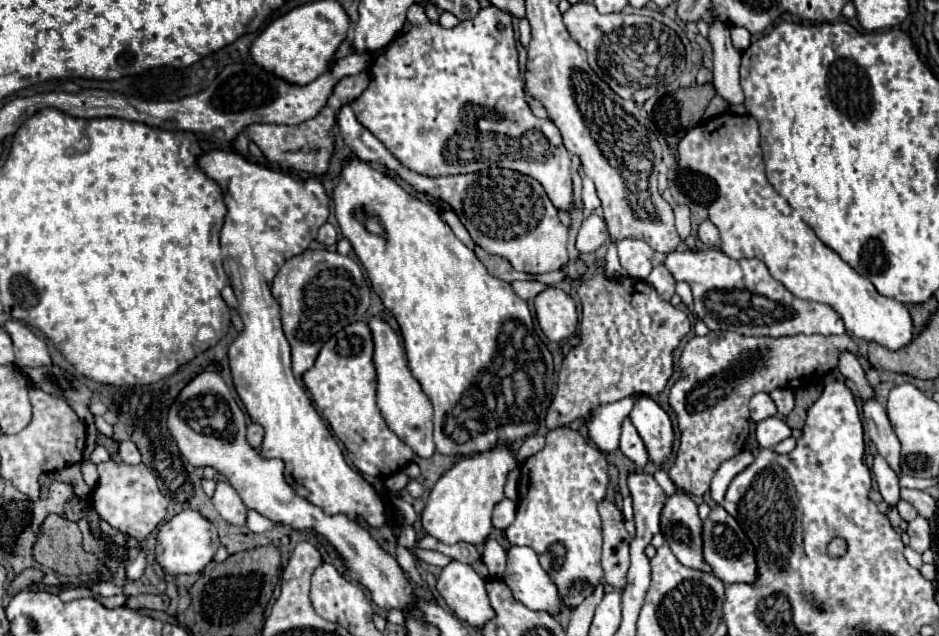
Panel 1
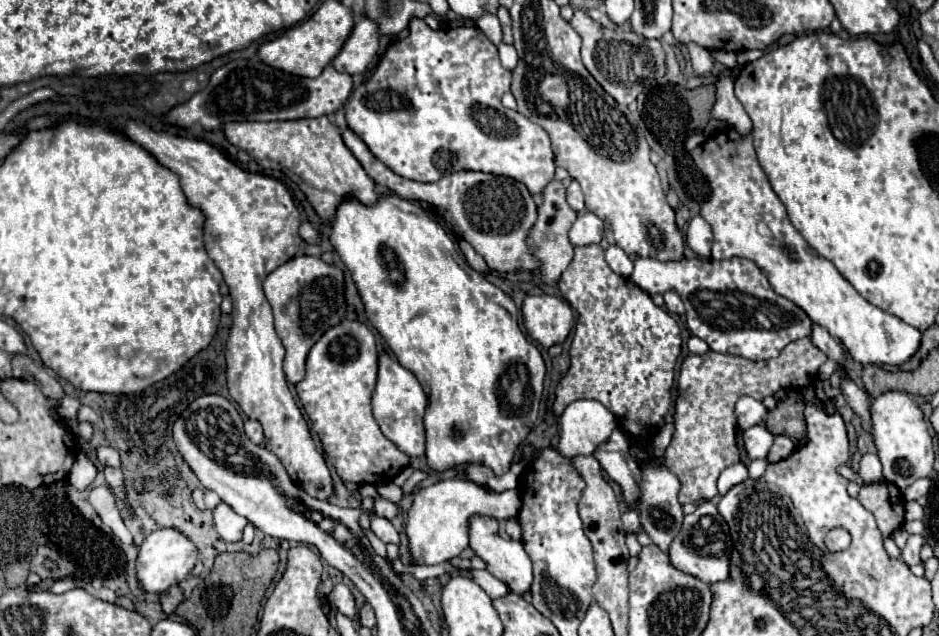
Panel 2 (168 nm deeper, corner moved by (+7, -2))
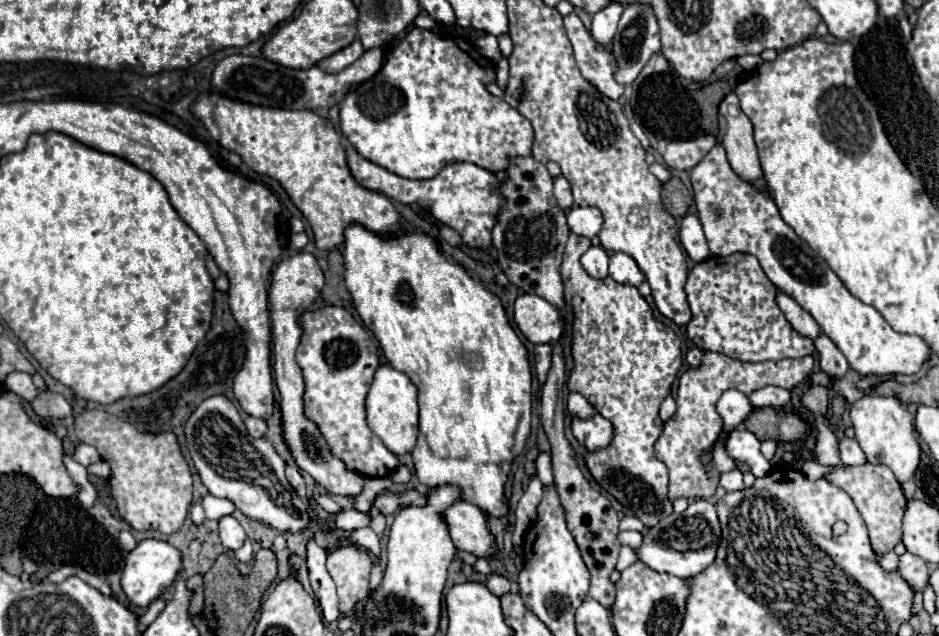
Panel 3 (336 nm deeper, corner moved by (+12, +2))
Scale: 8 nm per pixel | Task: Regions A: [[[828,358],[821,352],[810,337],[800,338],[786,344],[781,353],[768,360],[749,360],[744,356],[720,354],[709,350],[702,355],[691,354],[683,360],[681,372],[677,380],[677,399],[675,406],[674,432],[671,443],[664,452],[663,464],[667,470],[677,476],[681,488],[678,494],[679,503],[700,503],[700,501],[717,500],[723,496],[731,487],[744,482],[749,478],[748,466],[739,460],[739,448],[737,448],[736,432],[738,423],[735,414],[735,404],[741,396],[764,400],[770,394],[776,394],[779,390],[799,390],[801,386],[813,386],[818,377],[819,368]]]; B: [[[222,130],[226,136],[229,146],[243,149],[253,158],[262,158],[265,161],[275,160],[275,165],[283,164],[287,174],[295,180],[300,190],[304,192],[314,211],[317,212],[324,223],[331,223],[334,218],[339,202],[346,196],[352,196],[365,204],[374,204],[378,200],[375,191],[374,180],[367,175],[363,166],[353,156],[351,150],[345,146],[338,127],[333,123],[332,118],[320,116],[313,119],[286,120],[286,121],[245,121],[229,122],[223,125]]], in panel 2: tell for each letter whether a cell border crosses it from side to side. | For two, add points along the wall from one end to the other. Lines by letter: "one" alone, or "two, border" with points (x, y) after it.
A: two, border (740, 461), (727, 466), (717, 476), (715, 485), (719, 495)
B: one

